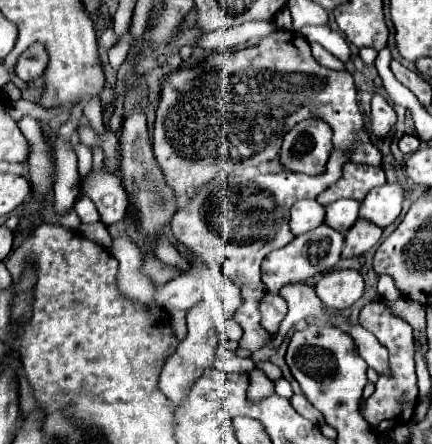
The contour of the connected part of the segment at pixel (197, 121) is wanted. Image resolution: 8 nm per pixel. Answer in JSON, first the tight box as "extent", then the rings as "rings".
{"extent":[154,30,380,206],"rings":[[[276,30],[270,38],[264,38],[258,46],[254,48],[248,48],[248,50],[236,50],[232,54],[212,54],[208,56],[204,62],[200,62],[198,66],[194,68],[188,68],[188,70],[174,70],[168,78],[164,78],[162,82],[162,98],[160,98],[160,106],[156,110],[156,124],[154,124],[154,154],[156,154],[156,160],[158,164],[162,166],[164,174],[166,174],[166,180],[170,182],[170,188],[176,190],[178,194],[178,200],[180,200],[180,206],[184,206],[188,202],[188,194],[204,184],[208,184],[210,180],[214,180],[222,170],[224,170],[224,162],[230,160],[232,164],[234,162],[244,162],[248,158],[248,166],[256,166],[260,162],[268,162],[272,158],[276,158],[276,154],[280,152],[280,146],[282,146],[282,140],[288,132],[288,118],[290,118],[290,126],[296,126],[298,122],[302,122],[304,118],[322,118],[330,124],[330,128],[334,130],[334,148],[352,148],[352,162],[356,164],[372,164],[372,166],[380,166],[380,152],[378,148],[372,144],[372,140],[366,136],[366,132],[362,130],[364,126],[364,118],[362,118],[362,112],[360,112],[360,106],[358,106],[358,98],[356,98],[356,86],[354,86],[354,80],[352,80],[352,74],[350,72],[338,72],[338,70],[330,70],[330,68],[324,68],[320,66],[314,56],[310,54],[310,46],[306,46],[306,40],[298,34],[298,32],[286,32],[286,30]]]}

